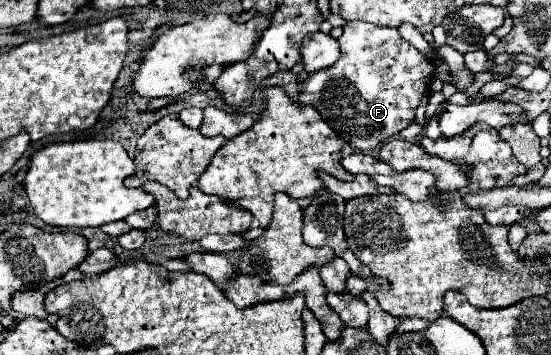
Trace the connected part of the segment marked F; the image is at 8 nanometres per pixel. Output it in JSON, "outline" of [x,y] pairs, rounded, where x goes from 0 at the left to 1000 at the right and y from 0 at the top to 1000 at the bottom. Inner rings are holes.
{"outline":[[[661,56],[632,62],[613,118],[621,158],[588,203],[559,214],[544,259],[544,293],[570,299],[588,332],[588,344],[621,394],[628,394],[639,417],[664,428],[690,411],[748,344],[766,265],[777,259],[777,242],[788,225],[788,180],[777,163],[770,163],[751,130],[744,130],[719,79],[679,73]]]}

